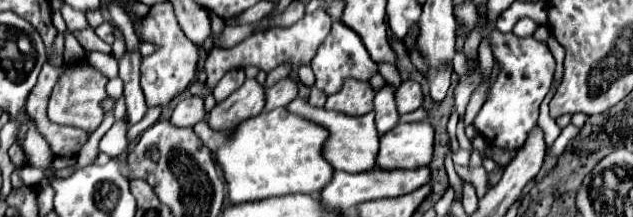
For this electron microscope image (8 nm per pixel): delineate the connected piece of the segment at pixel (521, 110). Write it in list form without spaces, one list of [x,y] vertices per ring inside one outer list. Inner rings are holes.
[[[491,29],[489,43],[493,59],[499,65],[499,75],[489,91],[489,101],[483,103],[481,111],[473,119],[473,127],[495,147],[519,149],[527,133],[535,127],[539,105],[551,89],[555,75],[555,59],[547,45],[535,37],[517,37],[513,33],[499,33]]]

